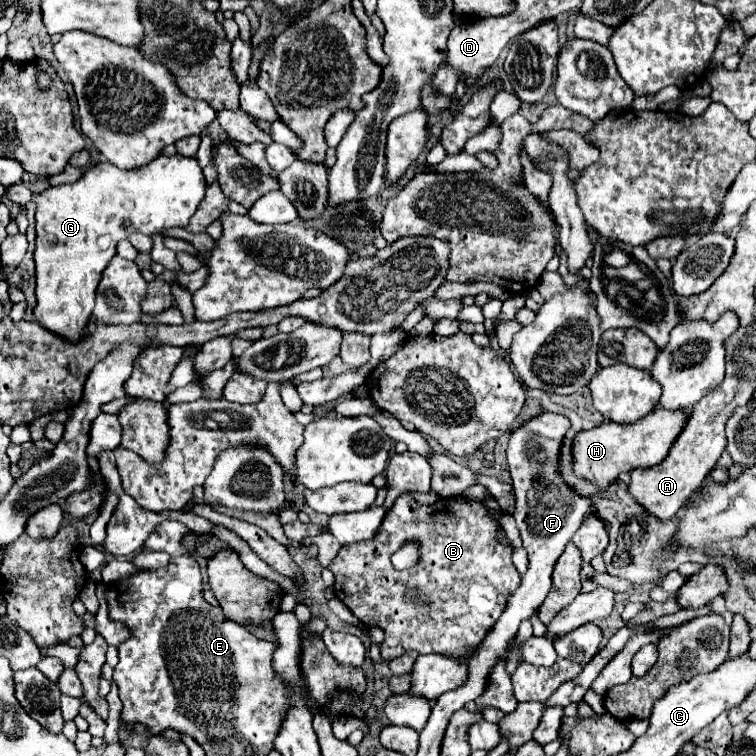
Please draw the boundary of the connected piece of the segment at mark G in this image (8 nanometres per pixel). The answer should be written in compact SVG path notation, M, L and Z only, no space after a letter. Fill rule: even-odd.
M158 156L150 164L136 170L120 170L114 164L102 162L92 166L84 176L72 184L50 186L42 194L34 196L36 202L35 230L36 247L34 251L36 275L36 306L34 316L40 326L52 334L66 340L82 340L86 336L88 318L94 310L96 286L102 278L104 268L116 254L118 240L132 232L142 232L146 236L162 234L166 228L184 228L190 216L196 212L198 204L206 194L206 180L198 160L192 156Z

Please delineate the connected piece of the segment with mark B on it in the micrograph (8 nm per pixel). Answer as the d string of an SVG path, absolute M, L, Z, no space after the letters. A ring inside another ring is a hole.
M402 494L394 502L394 506L386 512L384 522L380 524L376 536L372 540L364 540L364 542L342 546L340 552L338 552L338 556L332 560L330 570L334 572L334 578L336 578L336 582L334 582L334 596L338 600L342 600L352 610L352 614L356 618L360 618L366 626L376 626L376 628L384 630L384 654L382 654L384 660L394 660L396 656L402 656L408 650L414 650L418 654L442 654L442 656L450 656L450 658L466 658L468 648L478 646L484 640L484 636L488 634L488 630L494 626L494 622L500 618L500 614L504 612L508 594L512 594L520 586L520 574L518 574L518 570L512 564L512 546L506 546L506 544L502 544L498 540L498 524L488 516L484 504L480 500L470 500L466 496L450 496L450 498L440 498L440 500L432 502L432 504L420 504L410 494ZM412 538L414 540L420 540L420 544L422 544L420 546L420 560L418 560L416 566L398 572L392 566L390 556L402 546L402 542L412 540Z

